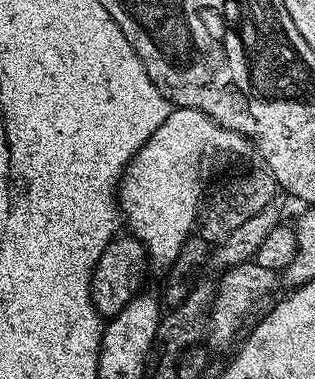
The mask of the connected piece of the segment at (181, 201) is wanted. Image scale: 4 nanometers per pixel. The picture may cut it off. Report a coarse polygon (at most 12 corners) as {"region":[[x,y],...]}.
{"region":[[173,108],[124,168],[123,220],[160,271],[247,137]]}

